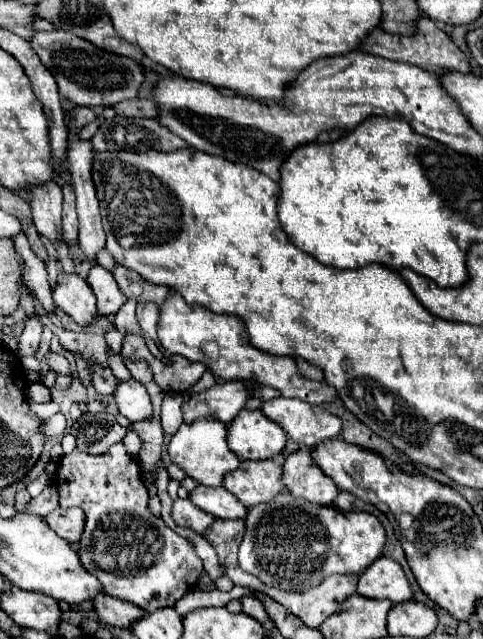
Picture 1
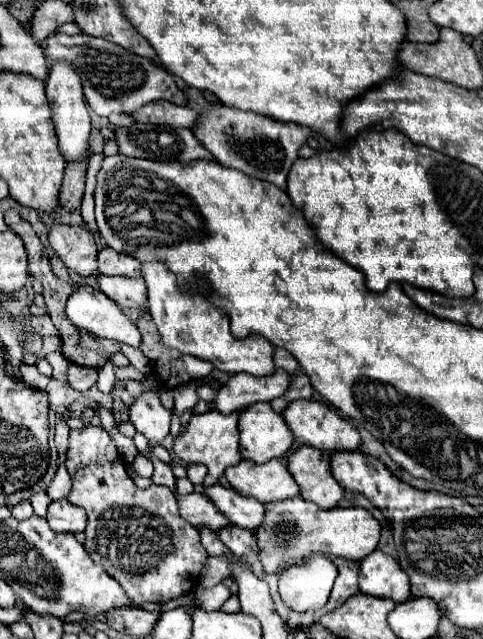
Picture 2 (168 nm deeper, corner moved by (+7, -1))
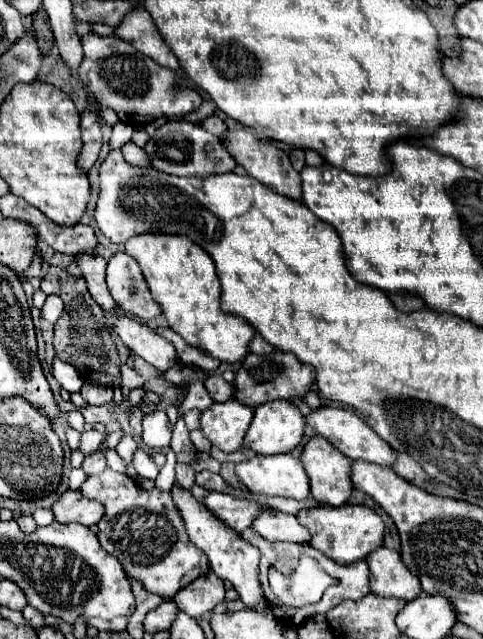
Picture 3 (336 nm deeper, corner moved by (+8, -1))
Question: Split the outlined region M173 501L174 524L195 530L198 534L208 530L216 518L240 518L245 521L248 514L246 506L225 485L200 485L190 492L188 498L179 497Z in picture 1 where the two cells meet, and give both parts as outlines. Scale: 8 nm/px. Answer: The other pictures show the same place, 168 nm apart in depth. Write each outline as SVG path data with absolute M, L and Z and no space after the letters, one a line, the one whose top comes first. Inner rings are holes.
M200 485L189 494L191 502L195 506L206 510L220 519L241 519L245 521L248 509L236 498L234 494L225 488Z
M179 497L173 501L172 517L177 526L190 528L198 534L203 534L203 531L208 530L215 522L216 516L195 506L190 497L185 499Z

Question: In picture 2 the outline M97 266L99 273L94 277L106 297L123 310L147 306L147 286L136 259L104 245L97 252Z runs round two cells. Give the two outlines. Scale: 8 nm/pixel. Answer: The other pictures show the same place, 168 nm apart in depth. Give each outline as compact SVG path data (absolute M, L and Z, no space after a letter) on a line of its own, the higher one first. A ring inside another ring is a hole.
M108 246L97 252L98 272L109 276L143 278L141 264L124 253L116 253Z
M98 273L94 276L100 292L123 310L147 306L147 286L144 278L127 278Z

